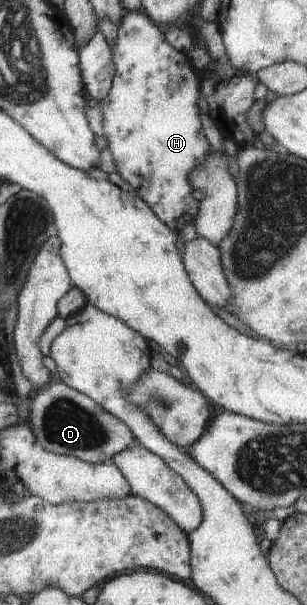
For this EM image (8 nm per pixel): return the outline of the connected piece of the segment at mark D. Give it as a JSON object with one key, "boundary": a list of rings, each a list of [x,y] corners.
{"boundary":[[[57,378],[40,389],[33,400],[29,400],[28,408],[27,422],[33,429],[35,440],[46,451],[55,454],[74,456],[91,464],[101,464],[136,443],[135,435],[125,423],[87,395]]]}

